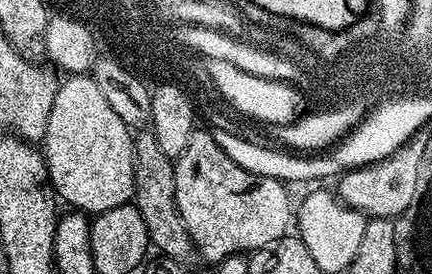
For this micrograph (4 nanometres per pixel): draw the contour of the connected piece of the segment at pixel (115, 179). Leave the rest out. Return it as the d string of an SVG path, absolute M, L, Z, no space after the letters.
M73 73L62 78L57 84L57 92L51 105L51 117L47 117L47 129L43 140L45 167L49 170L49 181L58 200L70 203L70 208L90 216L103 213L107 209L115 209L115 205L123 205L134 198L136 189L135 171L133 168L134 132L111 109L107 97L95 85L92 74Z

